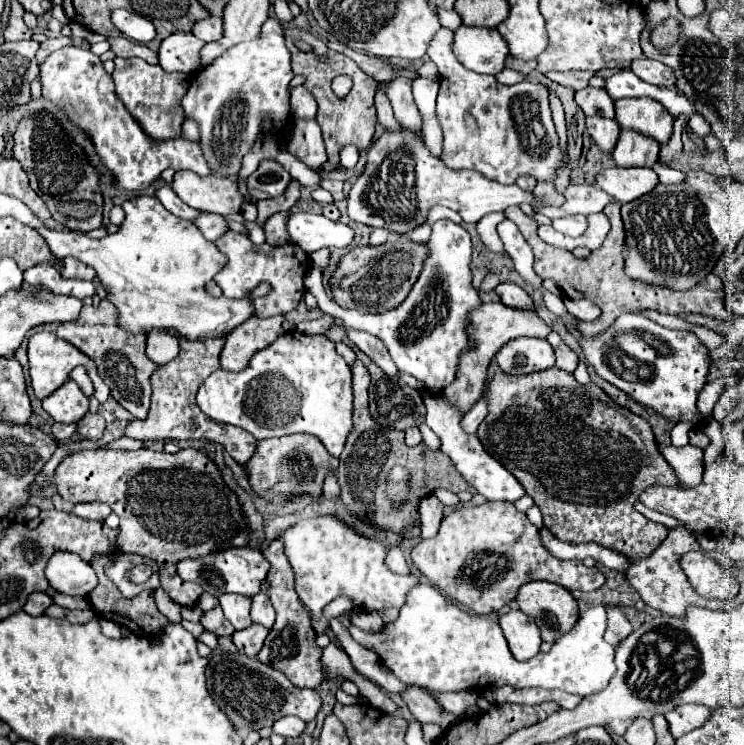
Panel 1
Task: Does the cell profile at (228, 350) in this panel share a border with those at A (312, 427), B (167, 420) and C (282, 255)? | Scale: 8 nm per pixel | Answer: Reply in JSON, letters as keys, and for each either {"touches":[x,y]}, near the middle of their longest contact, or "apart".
{"A":{"touches":[252,356]},"B":{"touches":[220,353]},"C":{"touches":[268,317]}}

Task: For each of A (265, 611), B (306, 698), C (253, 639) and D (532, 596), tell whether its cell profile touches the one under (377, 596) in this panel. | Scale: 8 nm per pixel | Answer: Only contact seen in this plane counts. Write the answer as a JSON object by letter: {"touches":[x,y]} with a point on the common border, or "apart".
{"A":"apart","B":"apart","C":"apart","D":"apart"}

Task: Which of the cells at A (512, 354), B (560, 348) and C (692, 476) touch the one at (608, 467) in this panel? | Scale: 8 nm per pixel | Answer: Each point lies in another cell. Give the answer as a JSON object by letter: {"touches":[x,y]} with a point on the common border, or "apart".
{"A":{"touches":[527,373]},"B":{"touches":[563,369]},"C":{"touches":[670,465]}}

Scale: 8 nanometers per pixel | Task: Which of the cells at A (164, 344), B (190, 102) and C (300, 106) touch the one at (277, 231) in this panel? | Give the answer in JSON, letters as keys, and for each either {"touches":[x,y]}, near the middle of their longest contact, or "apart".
{"A":"apart","B":"apart","C":"apart"}

